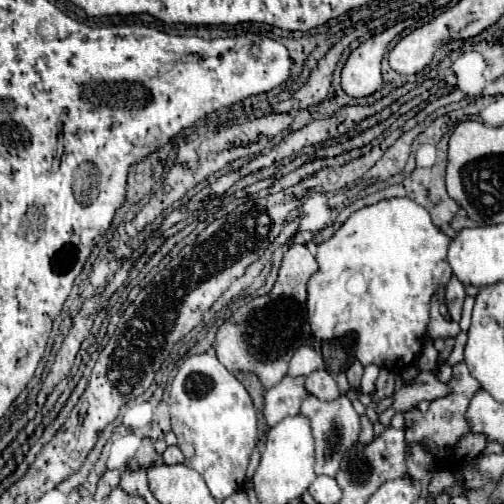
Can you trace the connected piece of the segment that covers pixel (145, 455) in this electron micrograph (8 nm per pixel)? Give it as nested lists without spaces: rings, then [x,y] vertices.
[[[143,439],[141,447],[139,447],[137,455],[135,455],[135,461],[139,463],[141,469],[147,469],[147,467],[151,467],[151,465],[155,465],[159,461],[159,459],[155,459],[155,455],[157,455],[157,451],[153,447],[153,441],[151,439]]]

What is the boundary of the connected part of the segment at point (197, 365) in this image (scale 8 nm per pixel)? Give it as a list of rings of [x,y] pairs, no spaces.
[[[213,351],[193,355],[179,367],[171,383],[169,407],[171,407],[173,433],[177,435],[177,447],[185,455],[185,465],[201,473],[201,477],[205,479],[209,491],[217,501],[223,501],[225,497],[241,491],[245,481],[245,471],[249,465],[249,455],[257,441],[257,411],[243,383],[219,363]]]

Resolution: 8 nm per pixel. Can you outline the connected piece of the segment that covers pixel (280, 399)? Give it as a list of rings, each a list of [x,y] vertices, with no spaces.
[[[285,375],[281,383],[275,387],[267,389],[265,393],[265,419],[269,427],[277,425],[281,419],[289,415],[299,415],[301,413],[301,403],[309,395],[307,387],[303,387],[307,377],[291,377]]]

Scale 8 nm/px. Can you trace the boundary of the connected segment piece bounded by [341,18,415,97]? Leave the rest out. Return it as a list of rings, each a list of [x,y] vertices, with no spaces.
[[[413,18],[398,22],[395,27],[383,31],[377,37],[367,39],[361,43],[347,59],[343,73],[341,73],[341,85],[343,91],[349,97],[367,97],[381,89],[383,77],[381,77],[381,59],[387,53],[387,45],[405,28],[415,23]]]

